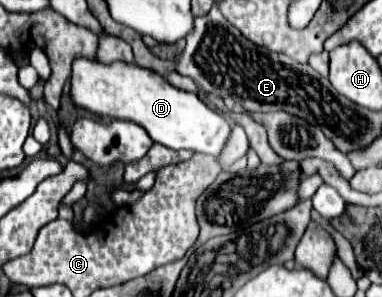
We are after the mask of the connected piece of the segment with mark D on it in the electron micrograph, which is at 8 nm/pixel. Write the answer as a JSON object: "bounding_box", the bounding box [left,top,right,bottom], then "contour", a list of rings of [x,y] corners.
{"bounding_box":[71,60,231,156],"contour":[[[75,60],[71,74],[71,98],[77,106],[99,116],[131,120],[171,150],[191,150],[219,156],[231,136],[231,120],[209,108],[197,94],[171,86],[163,76],[137,64],[99,64],[97,60]]]}

